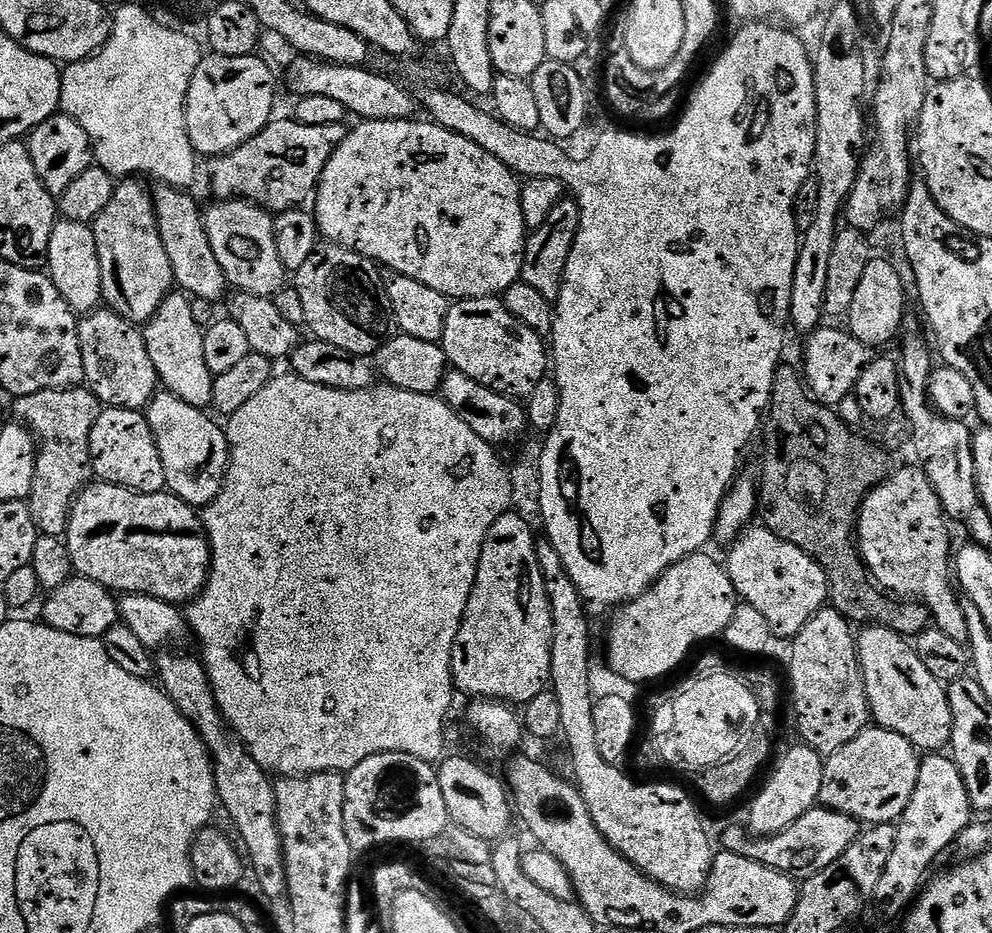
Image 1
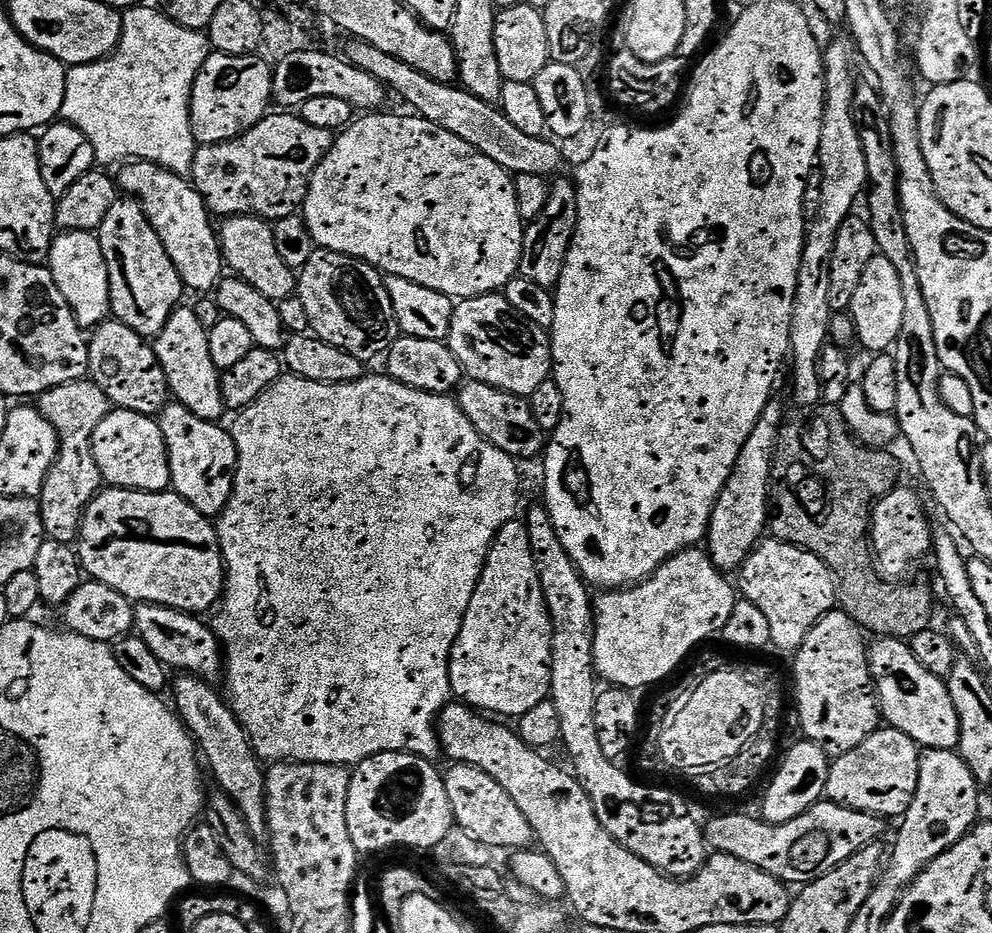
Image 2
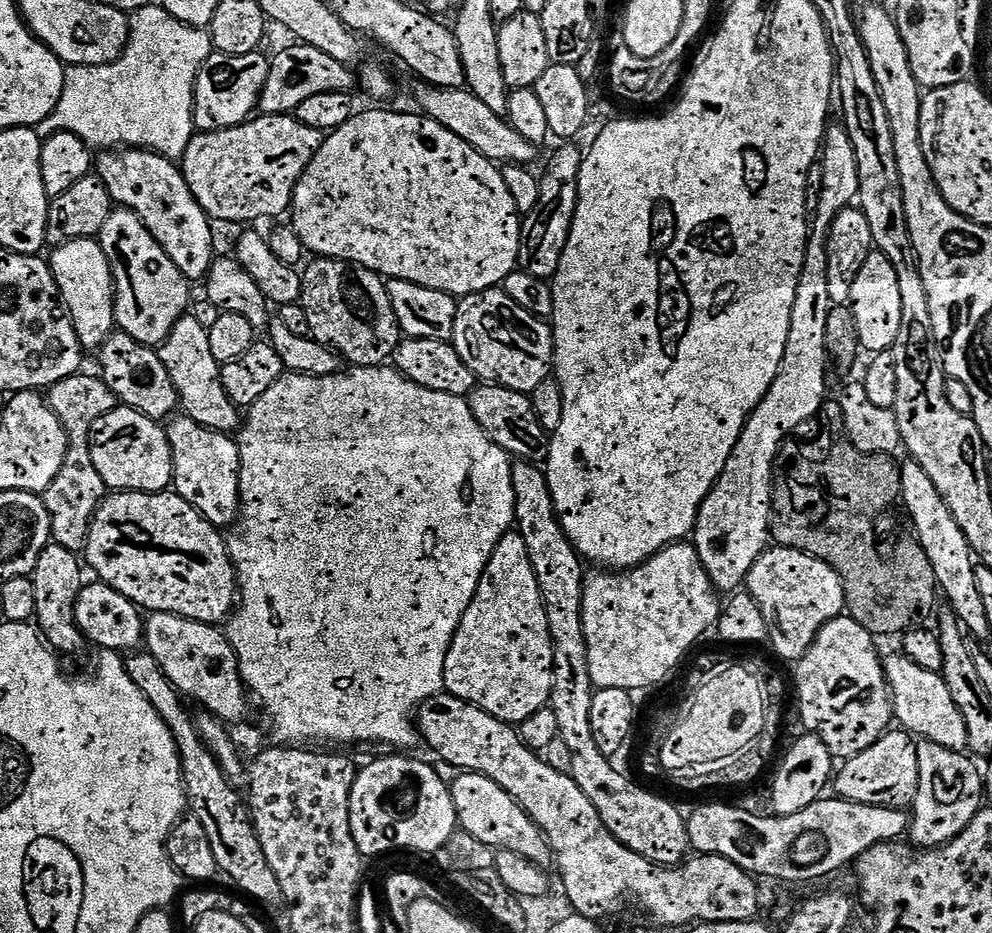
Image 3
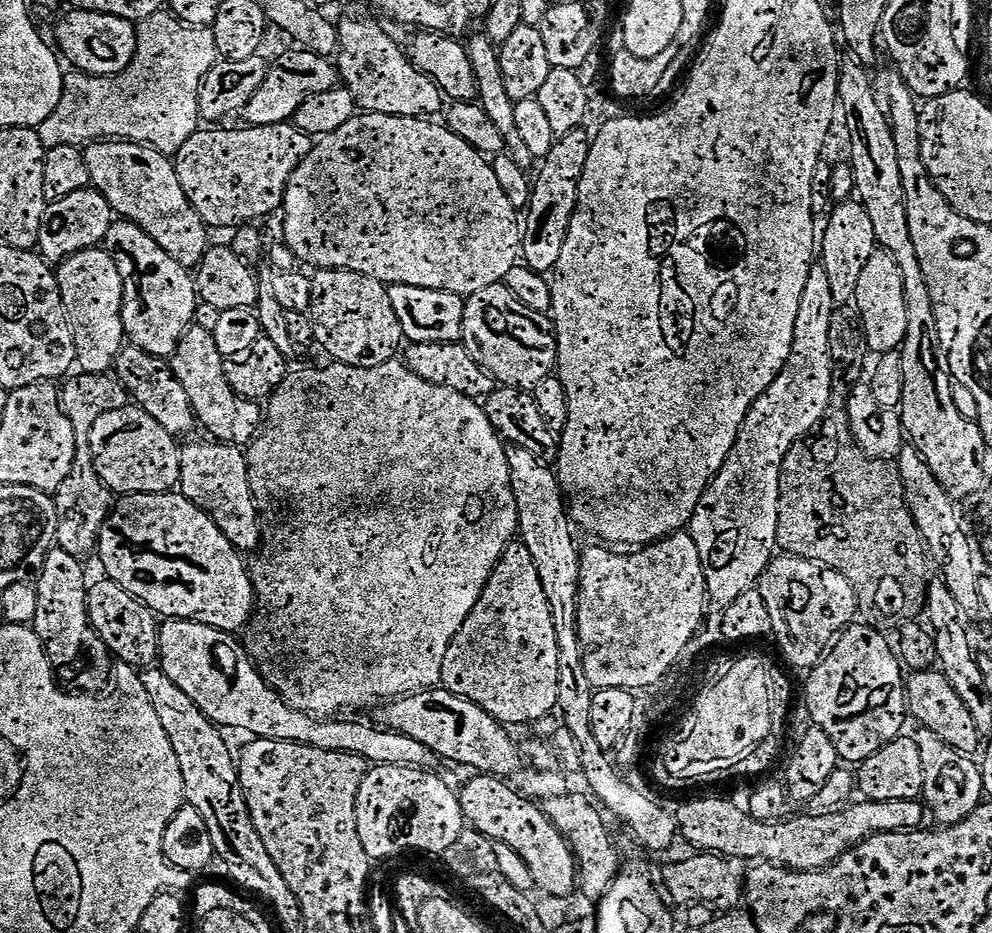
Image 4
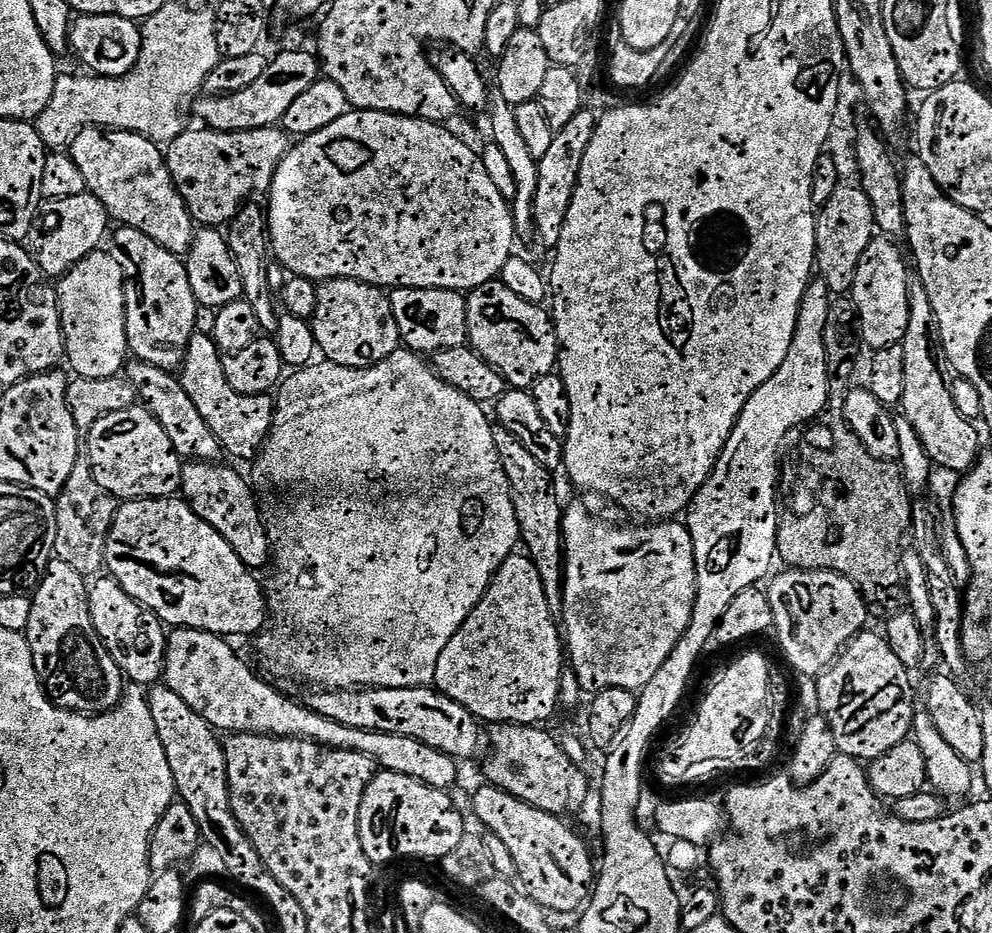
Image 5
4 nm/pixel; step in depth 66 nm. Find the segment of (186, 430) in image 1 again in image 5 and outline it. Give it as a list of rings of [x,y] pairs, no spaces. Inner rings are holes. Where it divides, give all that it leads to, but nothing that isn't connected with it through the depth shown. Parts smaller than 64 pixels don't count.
[[[188,462],[182,468],[182,496],[197,514],[238,554],[238,558],[249,570],[257,570],[270,560],[268,531],[264,528],[261,505],[252,497],[248,484],[232,468],[223,468],[223,463],[205,464]]]

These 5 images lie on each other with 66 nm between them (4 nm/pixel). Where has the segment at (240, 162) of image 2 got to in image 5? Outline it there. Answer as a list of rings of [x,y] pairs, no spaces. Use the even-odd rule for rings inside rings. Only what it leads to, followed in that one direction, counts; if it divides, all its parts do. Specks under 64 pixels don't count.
[[[279,127],[263,128],[250,132],[199,131],[185,130],[177,140],[173,140],[171,144],[167,145],[168,169],[173,182],[176,183],[176,189],[180,191],[180,196],[186,202],[188,213],[197,225],[228,226],[241,208],[249,203],[251,196],[248,195],[251,192],[264,194],[271,189],[274,174],[289,150],[290,136],[287,131],[281,130]]]

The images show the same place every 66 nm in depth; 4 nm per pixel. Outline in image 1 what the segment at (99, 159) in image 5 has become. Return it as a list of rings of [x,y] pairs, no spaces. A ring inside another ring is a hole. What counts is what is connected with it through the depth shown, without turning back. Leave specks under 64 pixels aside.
[[[160,186],[157,189],[154,192],[156,221],[164,239],[166,254],[170,254],[170,266],[174,270],[179,291],[197,301],[198,299],[223,301],[224,291],[229,291],[230,285],[222,266],[218,266],[218,258],[214,258],[210,238],[204,229],[202,208],[188,197],[187,191],[167,186]]]

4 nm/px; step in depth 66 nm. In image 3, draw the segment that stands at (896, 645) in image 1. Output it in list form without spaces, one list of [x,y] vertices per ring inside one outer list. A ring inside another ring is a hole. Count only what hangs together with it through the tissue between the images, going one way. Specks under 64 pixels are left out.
[[[897,654],[897,656],[887,657],[884,660],[884,677],[892,689],[892,706],[895,719],[903,731],[911,734],[920,740],[929,740],[938,746],[946,746],[946,750],[964,752],[968,748],[968,730],[950,690],[946,686],[943,675],[939,672],[922,670],[909,656]]]

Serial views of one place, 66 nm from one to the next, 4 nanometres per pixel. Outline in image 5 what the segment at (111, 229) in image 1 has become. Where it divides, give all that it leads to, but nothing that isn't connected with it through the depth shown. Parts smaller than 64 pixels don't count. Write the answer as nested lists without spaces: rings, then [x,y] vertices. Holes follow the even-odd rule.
[[[120,226],[115,232],[115,251],[122,257],[124,265],[126,330],[131,355],[150,366],[167,370],[179,369],[184,363],[188,343],[198,332],[198,305],[194,290],[190,290],[187,263],[138,230]]]

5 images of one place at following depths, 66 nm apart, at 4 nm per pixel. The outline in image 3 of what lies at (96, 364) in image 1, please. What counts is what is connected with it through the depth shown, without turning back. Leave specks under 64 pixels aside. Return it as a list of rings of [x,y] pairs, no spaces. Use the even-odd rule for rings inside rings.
[[[116,330],[98,349],[98,356],[98,375],[106,382],[106,386],[110,386],[110,390],[123,407],[138,410],[146,414],[146,418],[157,422],[167,421],[180,408],[178,390],[174,382],[170,382],[170,374],[155,347],[138,342],[124,332]]]

